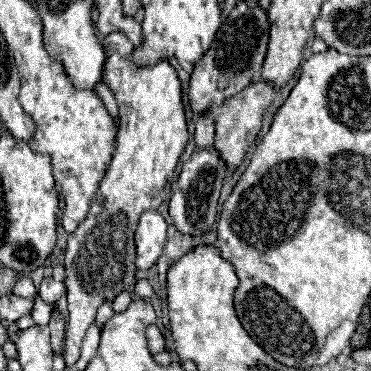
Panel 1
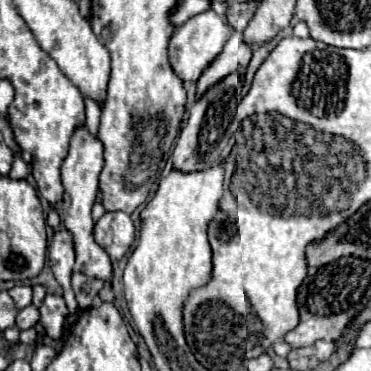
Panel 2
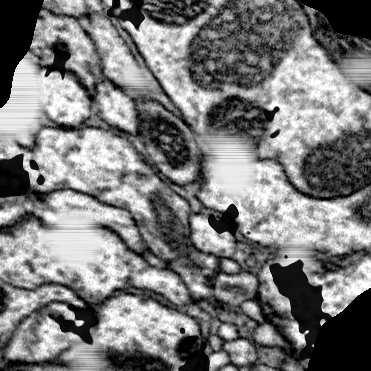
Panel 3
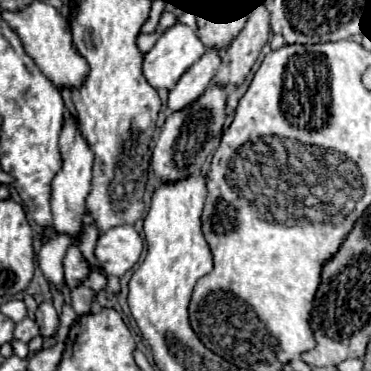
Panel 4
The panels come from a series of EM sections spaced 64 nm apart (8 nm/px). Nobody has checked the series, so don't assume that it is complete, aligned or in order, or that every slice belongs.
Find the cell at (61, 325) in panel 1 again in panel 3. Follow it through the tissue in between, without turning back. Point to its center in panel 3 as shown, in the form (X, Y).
(291, 365)

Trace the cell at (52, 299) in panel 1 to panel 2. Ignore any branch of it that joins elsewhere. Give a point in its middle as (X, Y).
(27, 318)

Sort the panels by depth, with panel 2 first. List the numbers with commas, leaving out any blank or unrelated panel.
2, 4, 3, 1

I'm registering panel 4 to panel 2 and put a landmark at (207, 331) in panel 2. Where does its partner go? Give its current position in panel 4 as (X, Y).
(210, 318)

